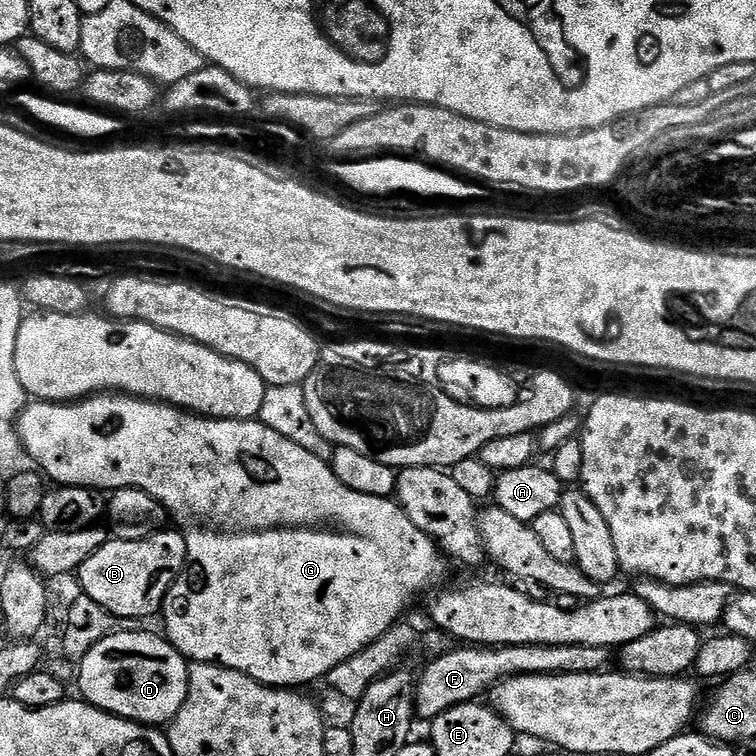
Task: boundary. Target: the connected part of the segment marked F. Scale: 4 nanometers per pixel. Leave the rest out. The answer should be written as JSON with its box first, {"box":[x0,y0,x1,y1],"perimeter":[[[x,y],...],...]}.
{"box":[414,646,609,722],"perimeter":[[[460,646],[446,654],[429,659],[424,677],[414,688],[414,712],[424,722],[431,722],[446,710],[459,704],[473,703],[483,694],[491,693],[501,680],[512,676],[565,676],[586,674],[607,669],[609,649],[598,646]]]}

